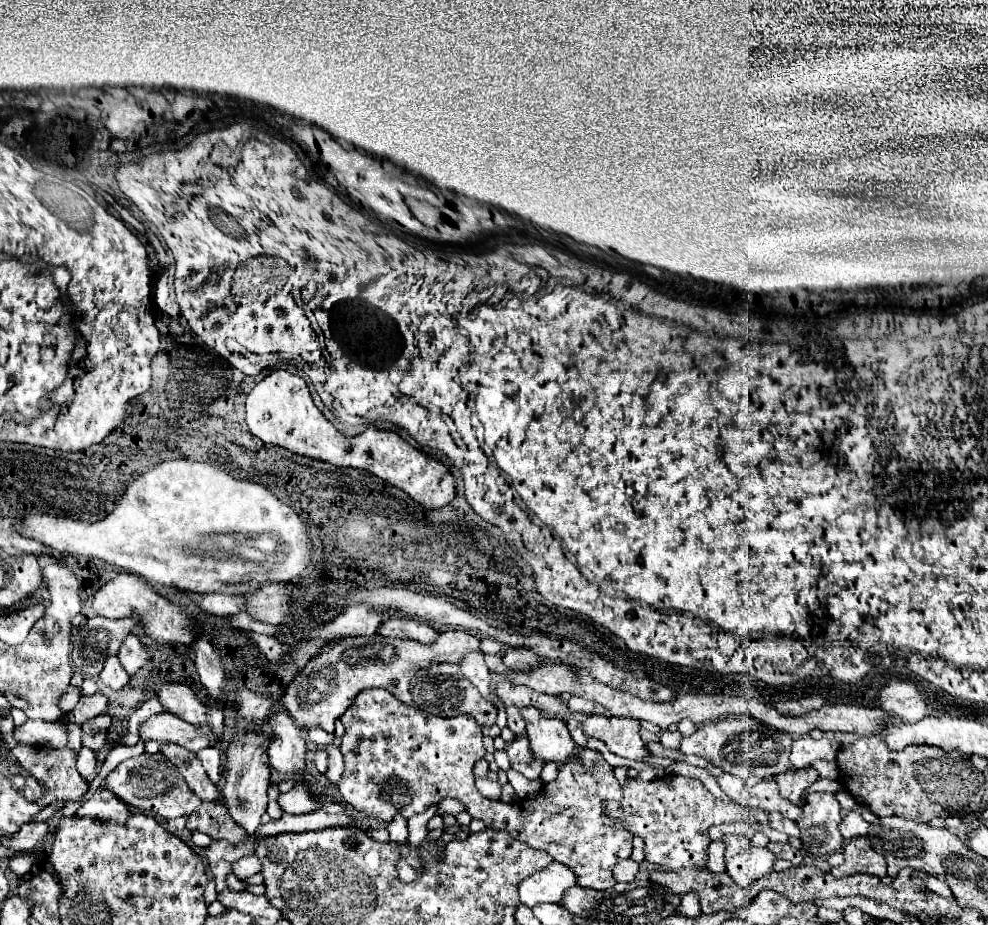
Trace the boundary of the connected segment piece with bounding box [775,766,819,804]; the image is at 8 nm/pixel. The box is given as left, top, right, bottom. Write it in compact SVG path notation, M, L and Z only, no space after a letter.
M805 766L805 768L793 768L793 770L787 770L783 774L777 774L775 782L779 784L781 796L797 804L801 792L807 786L811 786L813 782L817 782L817 778L819 778L817 770L811 766Z

